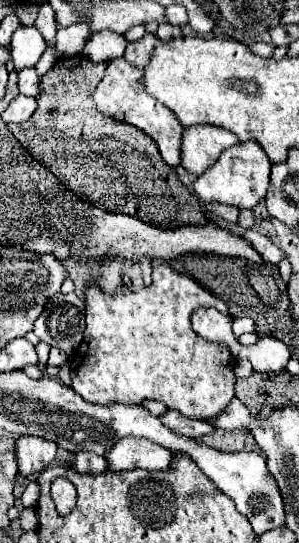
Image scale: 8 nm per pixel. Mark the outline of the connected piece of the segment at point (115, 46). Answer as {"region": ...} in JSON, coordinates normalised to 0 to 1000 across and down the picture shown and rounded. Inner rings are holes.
{"region":[[[348,53],[348,57],[314,61],[294,72],[294,79],[281,87],[281,101],[314,116],[341,116],[341,112],[401,105],[415,98],[415,90],[421,90],[421,79],[428,76],[415,72],[415,64],[388,64],[375,57]]]}

